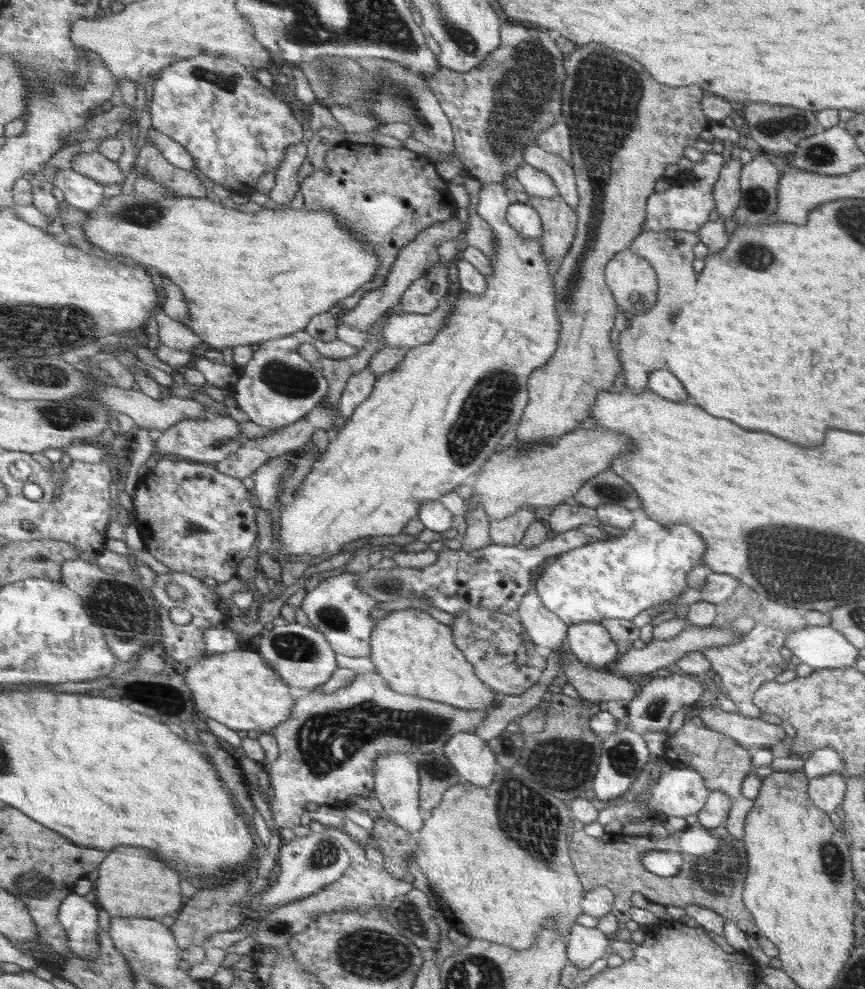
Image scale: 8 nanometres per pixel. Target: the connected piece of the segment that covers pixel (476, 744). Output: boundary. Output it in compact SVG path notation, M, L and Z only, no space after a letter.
M460 732L451 736L443 749L454 770L466 781L476 786L492 784L496 758L483 737Z

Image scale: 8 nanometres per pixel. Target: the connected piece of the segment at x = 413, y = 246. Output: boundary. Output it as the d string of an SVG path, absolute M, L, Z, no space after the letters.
M455 215L451 219L446 219L443 223L435 224L434 227L423 231L414 242L407 244L399 252L399 256L395 260L394 269L388 276L384 286L376 288L375 291L368 292L359 300L358 306L344 312L341 323L346 324L346 326L352 326L352 328L358 328L358 330L371 330L372 324L378 322L387 309L401 302L402 295L404 295L410 284L416 279L422 278L425 275L425 270L427 271L441 260L439 252L440 244L456 239L464 228L465 224L460 222L458 216Z

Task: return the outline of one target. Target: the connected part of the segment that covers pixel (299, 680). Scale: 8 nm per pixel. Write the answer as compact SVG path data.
M286 623L281 626L269 626L259 640L258 652L268 660L268 664L279 672L279 676L288 684L298 688L322 687L337 673L335 649L331 647L323 633L300 623Z

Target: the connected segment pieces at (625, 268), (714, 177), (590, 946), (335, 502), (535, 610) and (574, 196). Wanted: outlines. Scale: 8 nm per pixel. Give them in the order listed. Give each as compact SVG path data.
M629 248L620 251L607 264L606 278L621 310L641 315L652 310L659 300L654 266Z
M709 151L703 153L700 162L694 162L692 168L678 178L670 179L671 187L664 192L656 192L648 200L647 220L644 232L666 232L667 230L687 230L696 233L708 222L708 214L714 210L715 184L719 180L719 172L723 170L722 154Z
M574 923L566 940L567 955L570 957L568 959L580 970L587 969L598 958L607 956L607 934L596 927L584 927Z
M502 183L481 185L477 198L476 212L488 224L492 225L492 231L496 233L496 252L494 252L494 258L490 260L493 273L486 277L486 283L488 283L486 292L480 294L480 296L474 296L472 292L466 291L463 294L459 294L456 297L456 304L452 308L450 316L446 318L446 326L428 344L412 347L396 368L392 369L389 373L379 376L379 380L371 392L371 397L356 409L354 415L347 420L346 424L342 425L342 428L339 428L338 436L335 436L330 441L326 450L319 456L319 460L314 463L313 470L310 474L306 474L306 477L302 480L301 485L298 487L300 491L293 495L290 503L287 503L280 509L280 516L278 516L280 532L276 534L278 542L282 544L278 552L280 556L290 558L290 561L298 561L302 554L310 554L312 559L315 558L314 556L324 556L324 554L334 556L346 544L352 544L352 542L364 540L364 538L374 539L374 537L403 534L407 523L412 521L412 518L417 516L419 511L422 510L423 503L427 503L428 500L438 500L440 496L450 494L458 486L462 486L470 476L474 478L474 474L480 472L482 464L494 452L494 448L500 442L500 438L510 428L516 428L518 425L524 406L528 402L528 394L526 394L528 376L536 368L542 368L552 358L554 351L558 350L561 332L563 332L563 322L558 320L558 316L556 316L557 293L555 275L550 274L550 262L544 256L543 245L540 244L540 240L526 240L526 238L520 236L512 228L507 220L507 208L514 200L506 186L502 185Z
M532 588L520 603L518 616L534 644L558 651L565 648L568 626L548 610Z
M534 143L528 145L525 150L525 160L530 166L548 173L548 176L551 176L558 186L559 196L568 202L571 208L577 208L579 197L575 172L571 163L566 162L562 156L542 150Z

